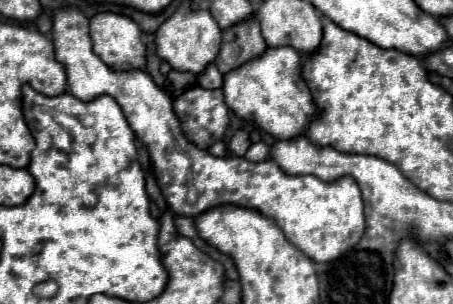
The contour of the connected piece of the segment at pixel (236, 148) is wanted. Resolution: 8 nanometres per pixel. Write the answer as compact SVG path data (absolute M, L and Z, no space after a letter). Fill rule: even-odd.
M238 130L238 132L232 136L230 144L228 144L228 148L230 148L230 152L232 152L234 156L244 156L244 152L248 150L248 146L250 146L250 138L248 138L248 132L246 132L246 130Z

